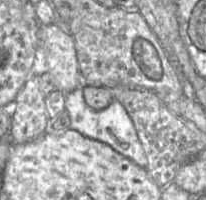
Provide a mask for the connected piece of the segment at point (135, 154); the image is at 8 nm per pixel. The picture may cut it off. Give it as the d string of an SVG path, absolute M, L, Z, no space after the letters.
M79 87L65 94L65 110L70 118L70 129L79 132L87 138L103 142L136 165L143 168L146 167L147 158L133 121L118 100L112 100L103 110L95 111L86 104L83 97L83 87Z

